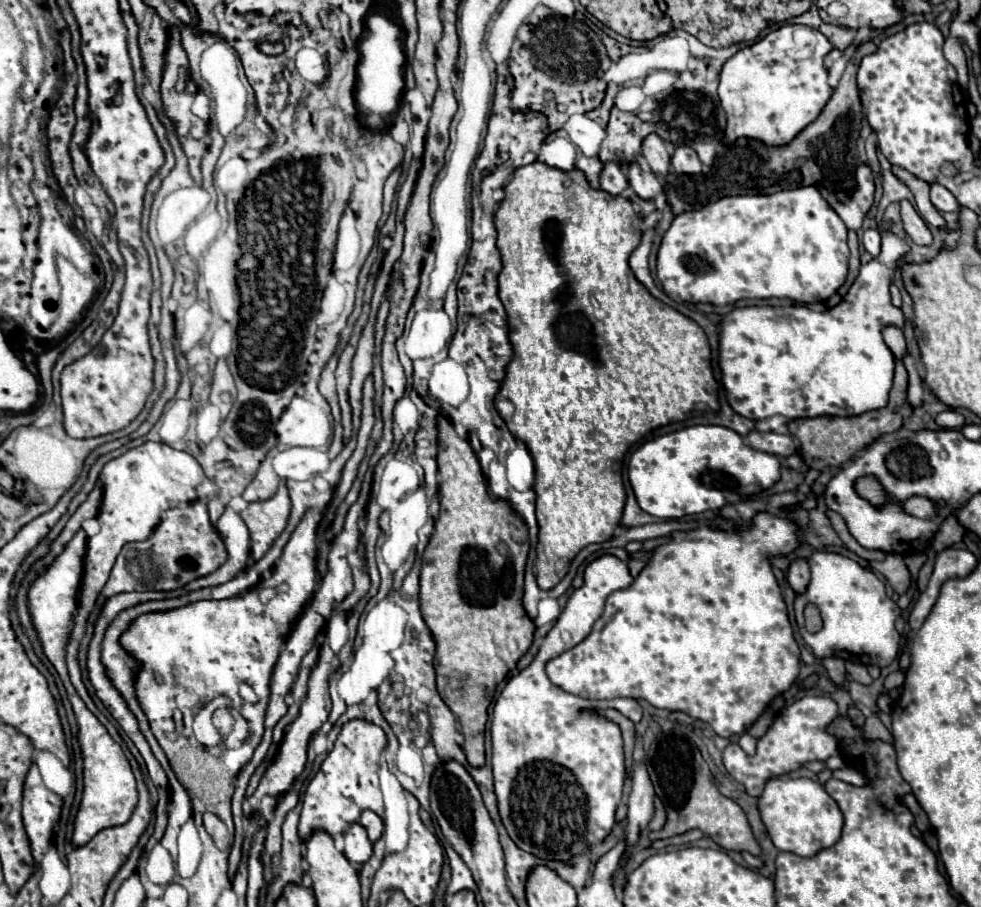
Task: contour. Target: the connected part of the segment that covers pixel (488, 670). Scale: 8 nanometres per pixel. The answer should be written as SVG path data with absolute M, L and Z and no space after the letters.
M439 418L439 456L437 456L437 466L439 466L439 476L441 476L441 510L439 510L439 516L437 516L437 522L435 522L435 530L431 534L431 540L423 552L423 566L421 566L421 578L419 578L419 606L421 606L421 614L423 614L423 620L425 624L429 626L431 630L431 636L435 640L435 660L433 660L433 666L435 666L435 674L437 674L437 692L441 696L441 700L449 706L449 710L459 718L461 722L461 734L465 736L465 744L463 744L463 752L467 756L467 762L475 768L481 768L485 764L485 746L483 746L483 734L485 734L485 722L487 722L487 708L493 700L493 694L495 694L495 688L501 680L505 680L507 672L515 668L515 664L519 662L519 658L529 650L531 642L533 642L533 632L535 632L535 624L533 620L525 614L523 610L523 604L521 604L521 598L523 598L523 572L525 572L525 562L527 562L527 552L529 552L529 534L527 534L527 528L525 524L519 520L519 516L511 510L511 506L503 500L495 500L491 498L489 490L487 490L487 484L485 484L485 478L483 478L483 472L481 472L481 466L479 466L479 460L469 444L469 440L461 440L453 428L453 424L447 420L447 418Z

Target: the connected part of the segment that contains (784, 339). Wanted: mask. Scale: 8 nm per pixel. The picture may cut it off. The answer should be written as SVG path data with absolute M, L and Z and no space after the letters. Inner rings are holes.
M881 232L881 254L861 266L861 276L853 282L839 306L815 312L807 306L753 306L735 308L719 326L719 366L723 372L723 386L731 408L749 418L765 420L771 416L815 418L815 416L857 416L869 410L887 406L887 394L893 384L895 356L883 342L881 330L885 326L903 326L903 312L891 304L889 286L897 262L909 252L909 244L897 234Z

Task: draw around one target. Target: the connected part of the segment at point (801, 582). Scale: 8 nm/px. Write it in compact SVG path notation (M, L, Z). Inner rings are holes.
M803 558L795 560L787 572L787 580L789 580L789 586L793 588L795 594L803 594L807 590L807 584L809 584L809 566Z

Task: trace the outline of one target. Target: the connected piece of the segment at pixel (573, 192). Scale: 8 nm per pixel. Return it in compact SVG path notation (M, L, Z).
M533 162L515 170L511 182L505 186L505 200L501 202L499 210L495 212L495 228L497 228L497 248L501 252L503 270L499 274L499 298L509 316L509 340L513 344L513 360L507 366L507 376L501 386L499 396L509 400L515 406L511 422L507 428L511 434L525 444L533 462L535 462L535 514L539 524L539 540L537 540L537 584L543 590L551 590L569 570L571 560L589 544L605 542L613 536L615 528L621 522L623 506L625 506L625 488L617 462L623 460L625 452L651 430L665 426L669 422L679 422L689 418L699 406L707 406L711 410L719 410L719 384L713 374L711 366L711 348L707 342L705 332L699 328L697 322L685 318L677 310L665 306L657 298L653 298L639 280L635 280L629 268L629 256L637 248L641 240L639 216L633 210L631 202L621 196L611 196L603 190L593 190L585 174L581 170L563 172L551 168L543 162Z

